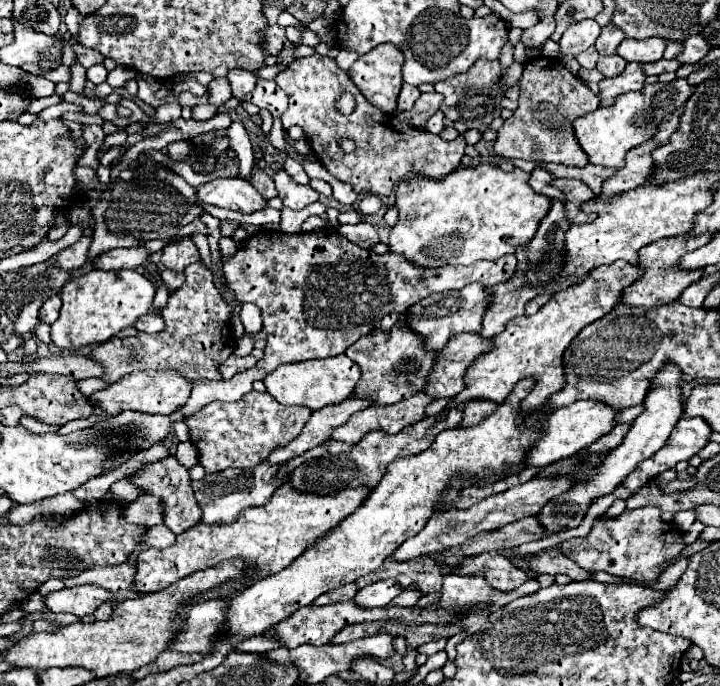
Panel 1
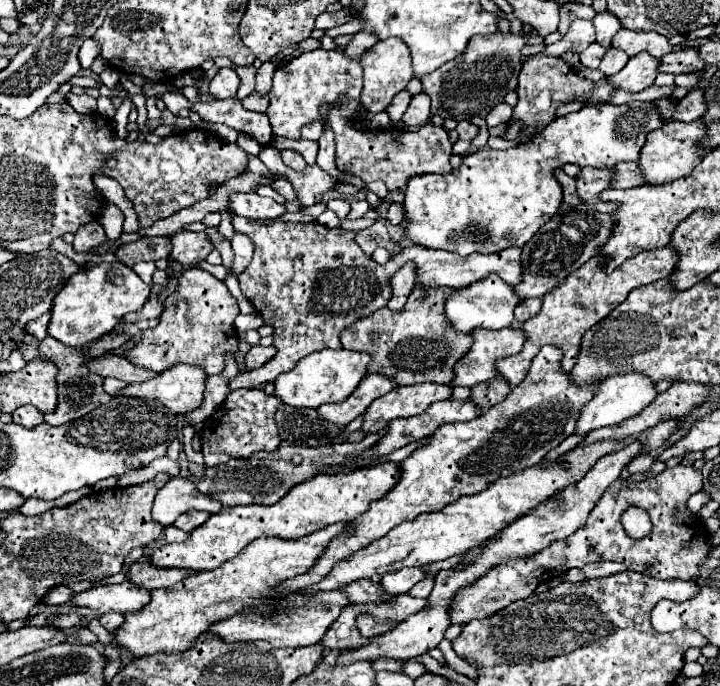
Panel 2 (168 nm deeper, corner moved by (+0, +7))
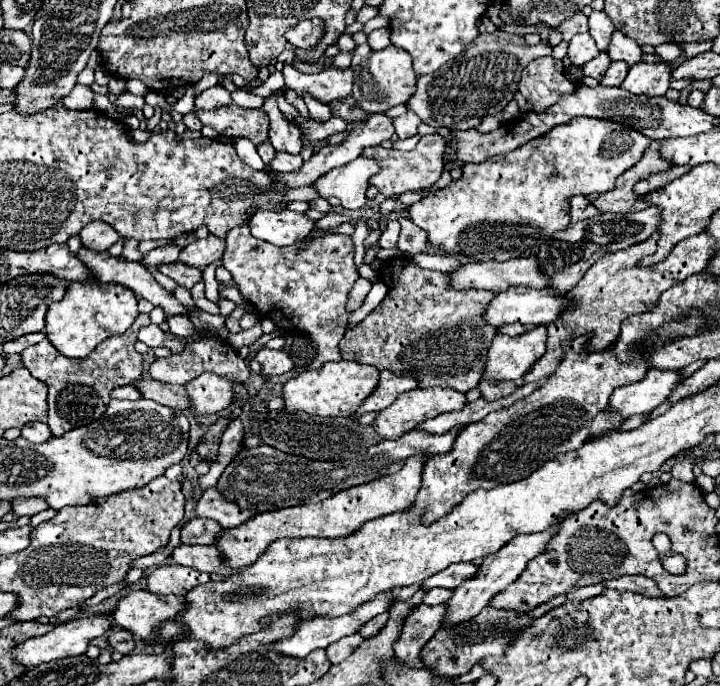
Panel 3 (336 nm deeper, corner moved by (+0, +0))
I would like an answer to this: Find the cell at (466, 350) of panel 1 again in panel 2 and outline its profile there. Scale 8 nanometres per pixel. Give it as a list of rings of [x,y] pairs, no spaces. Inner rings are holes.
[[[477,328],[471,332],[475,342],[471,350],[455,364],[455,380],[451,386],[475,386],[479,382],[487,382],[497,378],[495,362],[499,358],[515,356],[523,348],[527,336],[521,328],[501,328],[501,330],[483,330]]]

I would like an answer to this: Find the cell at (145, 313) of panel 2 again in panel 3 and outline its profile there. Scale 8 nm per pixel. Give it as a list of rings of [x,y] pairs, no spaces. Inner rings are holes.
[[[139,315],[125,333],[109,337],[107,341],[97,345],[95,351],[85,359],[67,359],[47,339],[33,347],[27,347],[21,353],[23,365],[31,371],[31,375],[47,383],[49,405],[47,425],[53,435],[63,435],[75,427],[89,425],[107,409],[111,401],[109,399],[111,389],[141,379],[143,355],[137,353],[133,345],[137,341],[139,329],[149,323],[151,323],[149,315]]]

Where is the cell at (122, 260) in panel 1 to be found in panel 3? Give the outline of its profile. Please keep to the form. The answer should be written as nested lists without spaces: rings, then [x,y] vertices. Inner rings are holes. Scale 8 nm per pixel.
[[[163,245],[163,247],[157,247],[157,249],[149,251],[147,255],[143,255],[143,259],[141,259],[139,263],[141,263],[143,267],[157,267],[157,265],[161,265],[161,263],[173,263],[173,261],[177,261],[179,251],[181,251],[181,247]]]

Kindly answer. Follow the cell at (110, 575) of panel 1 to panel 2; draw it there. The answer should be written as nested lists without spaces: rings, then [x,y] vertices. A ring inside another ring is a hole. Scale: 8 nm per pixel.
[[[139,560],[129,566],[131,582],[141,588],[147,588],[147,590],[171,588],[193,572],[195,570],[161,570],[159,566],[151,566],[149,560]]]

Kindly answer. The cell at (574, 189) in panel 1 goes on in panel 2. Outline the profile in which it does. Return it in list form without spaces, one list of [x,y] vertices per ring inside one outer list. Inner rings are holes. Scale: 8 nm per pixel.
[[[583,168],[579,178],[577,178],[577,192],[579,192],[579,196],[587,204],[597,206],[599,212],[613,212],[615,206],[619,206],[619,204],[603,202],[599,198],[599,194],[609,188],[613,174],[615,174],[615,168],[599,168],[599,170],[597,168]]]

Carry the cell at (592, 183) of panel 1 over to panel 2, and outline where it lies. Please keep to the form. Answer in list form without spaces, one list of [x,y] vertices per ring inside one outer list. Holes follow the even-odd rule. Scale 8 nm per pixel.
[[[621,162],[615,166],[617,176],[611,184],[613,188],[635,188],[643,184],[643,178],[639,178],[639,164],[637,162]]]

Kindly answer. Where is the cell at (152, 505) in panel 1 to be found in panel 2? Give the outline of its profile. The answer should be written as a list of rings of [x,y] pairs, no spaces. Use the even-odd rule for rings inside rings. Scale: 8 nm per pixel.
[[[171,478],[171,482],[167,482],[167,486],[155,496],[153,518],[163,526],[171,526],[175,518],[187,510],[205,510],[215,514],[221,508],[223,504],[219,500],[201,494],[197,486],[187,478]]]

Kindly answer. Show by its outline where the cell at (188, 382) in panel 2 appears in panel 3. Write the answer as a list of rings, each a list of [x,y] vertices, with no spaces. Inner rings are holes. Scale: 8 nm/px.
[[[201,373],[185,385],[189,397],[189,413],[209,415],[227,409],[233,403],[233,383],[215,373]]]

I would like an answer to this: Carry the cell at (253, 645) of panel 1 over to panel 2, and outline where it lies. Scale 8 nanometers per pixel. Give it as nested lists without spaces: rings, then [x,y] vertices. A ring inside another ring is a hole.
[[[323,592],[323,594],[315,594],[313,598],[303,596],[295,600],[291,598],[291,610],[277,610],[273,614],[273,618],[263,618],[261,614],[253,614],[253,612],[243,612],[243,614],[235,614],[233,618],[215,622],[215,626],[211,626],[211,632],[217,634],[221,640],[225,642],[239,642],[239,640],[267,640],[271,646],[275,648],[299,648],[299,646],[311,646],[311,644],[319,644],[323,634],[327,632],[327,626],[331,626],[331,622],[335,622],[335,618],[339,618],[343,606],[349,606],[349,598],[347,594],[339,592]]]

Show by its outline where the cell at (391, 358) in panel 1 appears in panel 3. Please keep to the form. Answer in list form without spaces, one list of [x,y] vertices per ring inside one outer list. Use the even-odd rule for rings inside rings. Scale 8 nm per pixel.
[[[405,257],[387,259],[381,265],[379,275],[391,275],[391,277],[385,277],[391,293],[383,299],[381,303],[383,309],[377,307],[357,327],[347,329],[347,333],[343,335],[339,343],[341,357],[349,361],[373,365],[379,371],[387,369],[399,375],[411,375],[419,381],[419,387],[437,385],[437,387],[451,387],[461,393],[467,393],[469,389],[477,387],[487,349],[491,345],[491,337],[495,337],[497,333],[495,329],[491,329],[491,325],[483,325],[481,313],[483,313],[483,305],[487,305],[487,301],[491,301],[495,293],[475,291],[475,289],[455,291],[447,285],[447,277],[441,271],[421,269]]]

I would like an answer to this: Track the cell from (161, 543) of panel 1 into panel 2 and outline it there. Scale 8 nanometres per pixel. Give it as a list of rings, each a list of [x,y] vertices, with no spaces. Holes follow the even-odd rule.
[[[167,526],[165,528],[165,538],[167,538],[169,544],[171,542],[185,542],[189,538],[189,534],[183,532],[183,530],[179,530],[179,528],[175,528],[175,526]]]

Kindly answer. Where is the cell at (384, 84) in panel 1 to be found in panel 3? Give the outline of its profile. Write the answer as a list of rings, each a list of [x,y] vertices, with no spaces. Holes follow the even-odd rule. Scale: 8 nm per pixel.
[[[389,45],[381,51],[373,51],[361,67],[355,67],[353,99],[369,115],[383,113],[399,103],[405,103],[415,91],[415,81],[417,81],[417,75],[413,73],[413,67],[411,67],[411,55],[407,55],[405,49]]]

